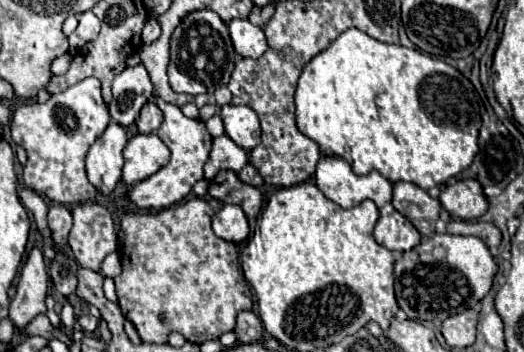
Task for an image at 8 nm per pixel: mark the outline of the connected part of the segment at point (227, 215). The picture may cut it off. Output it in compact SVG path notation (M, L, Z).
M224 205L212 221L212 229L214 233L224 239L224 241L232 241L232 243L242 243L250 229L248 229L248 221L244 211L240 209L240 205Z

